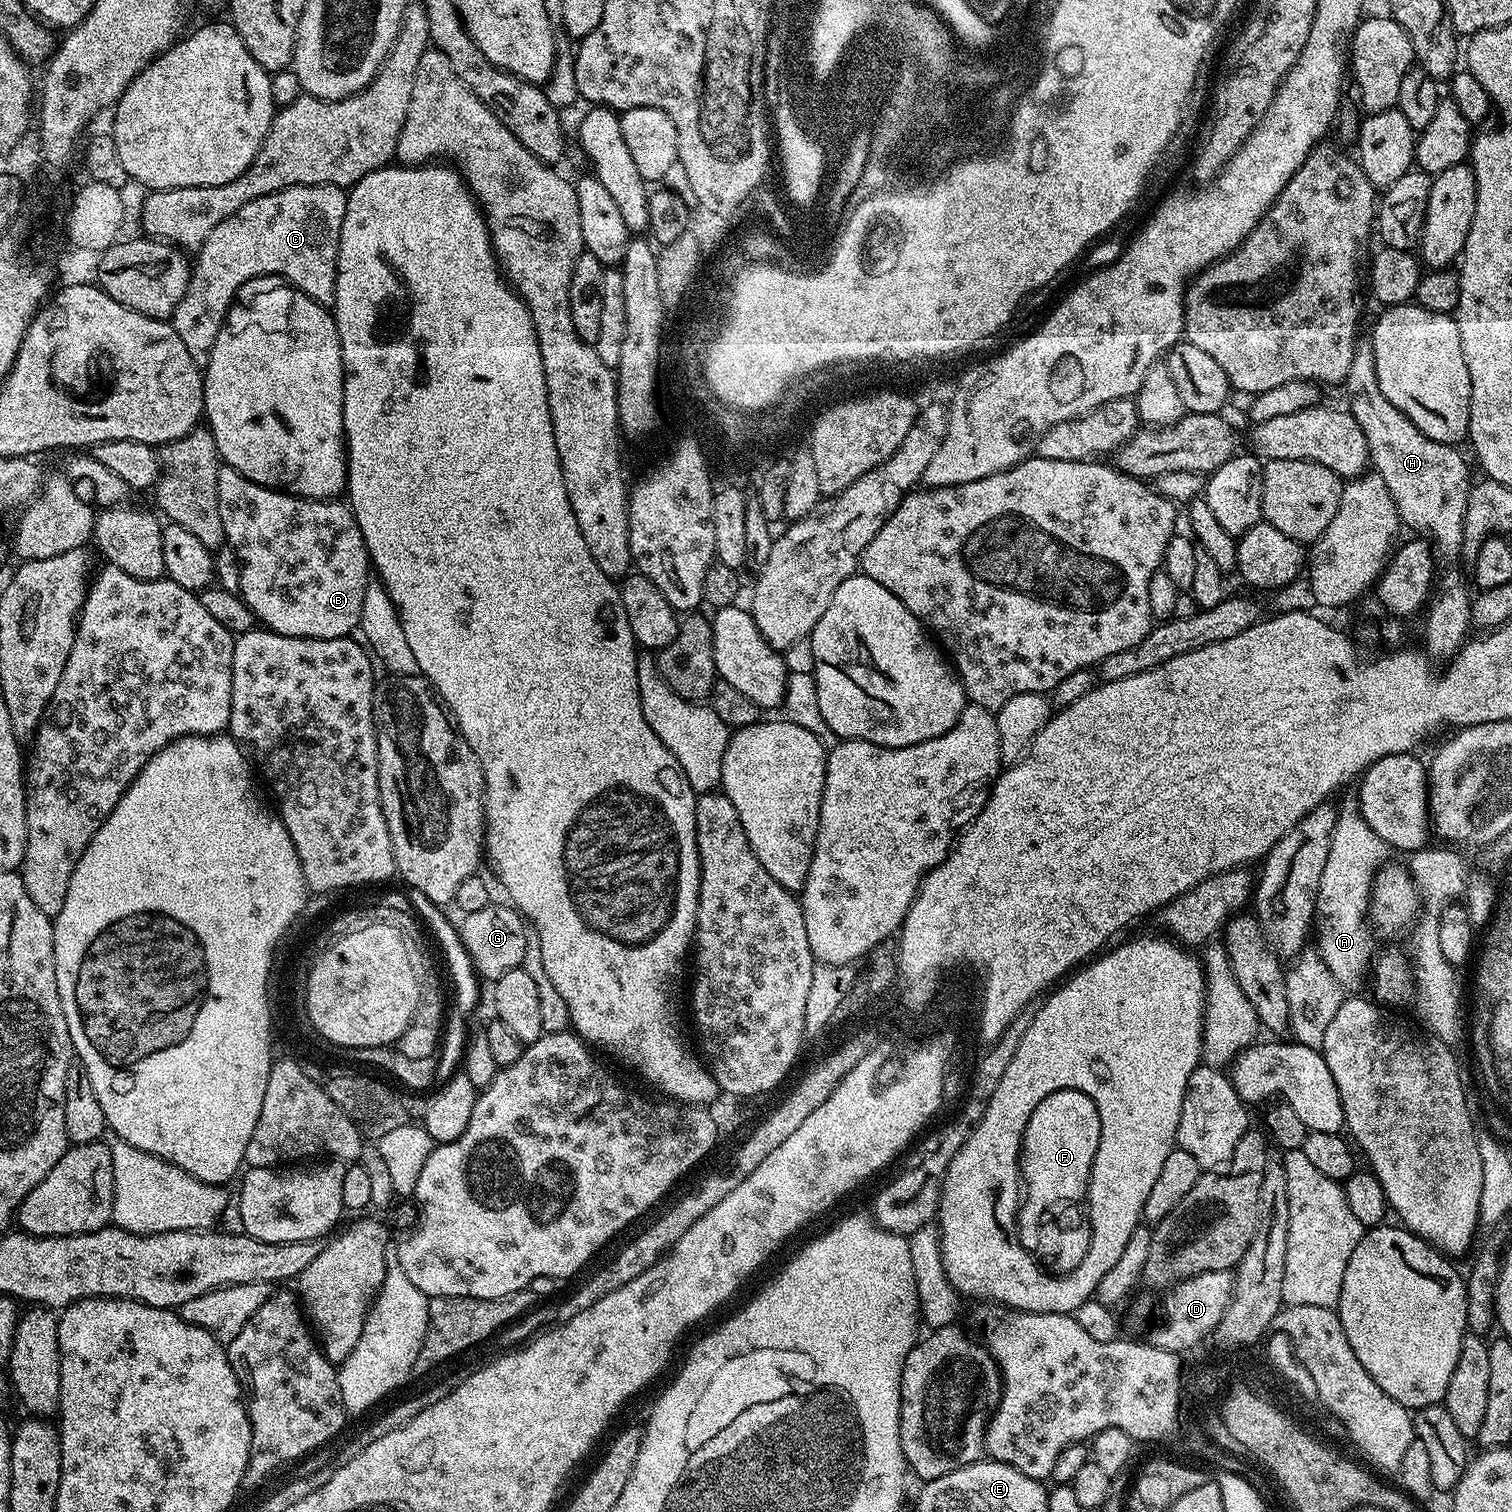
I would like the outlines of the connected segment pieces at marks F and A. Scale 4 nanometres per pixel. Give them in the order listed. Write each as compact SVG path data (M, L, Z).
M1063 1088L1038 1102L1030 1122L1026 1122L1024 1141L1020 1143L1020 1174L1022 1177L1022 1203L1018 1213L1020 1244L1049 1273L1073 1272L1086 1258L1092 1241L1092 1221L1088 1219L1086 1201L1088 1180L1092 1176L1092 1163L1100 1145L1102 1122L1098 1106L1086 1094L1073 1088Z
M1355 795L1346 797L1344 805L1339 805L1338 808L1334 838L1330 846L1330 858L1326 858L1326 870L1322 870L1320 892L1316 896L1318 919L1314 924L1315 935L1320 935L1318 955L1326 962L1326 966L1342 986L1356 984L1363 976L1365 979L1369 975L1370 965L1374 960L1374 951L1372 952L1374 932L1370 927L1368 902L1372 899L1372 880L1381 864L1385 863L1387 856L1384 855L1389 855L1389 852L1388 845L1382 842L1382 838L1378 838L1378 834L1374 834L1374 830L1370 830L1366 818L1362 818L1359 799Z

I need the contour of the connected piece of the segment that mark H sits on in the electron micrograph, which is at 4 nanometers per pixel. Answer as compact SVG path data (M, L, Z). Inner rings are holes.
M1364 338L1357 343L1354 362L1350 362L1348 377L1344 379L1343 387L1348 388L1347 411L1352 413L1352 417L1362 426L1362 434L1366 434L1368 443L1368 455L1371 467L1375 475L1386 482L1386 490L1396 503L1396 509L1400 515L1400 523L1405 529L1413 528L1413 533L1423 534L1434 545L1435 551L1444 556L1460 556L1464 546L1464 519L1466 518L1466 506L1468 505L1468 464L1464 461L1464 456L1459 451L1459 447L1434 442L1382 394L1382 386L1378 386L1378 374L1374 366L1374 354L1372 353L1371 339Z

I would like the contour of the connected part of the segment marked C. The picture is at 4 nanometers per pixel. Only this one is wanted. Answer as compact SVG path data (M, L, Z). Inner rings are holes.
M333 184L294 186L246 202L238 214L226 218L198 249L192 277L170 323L194 362L204 366L236 293L256 276L283 276L293 288L325 306L336 302L336 259L348 192Z

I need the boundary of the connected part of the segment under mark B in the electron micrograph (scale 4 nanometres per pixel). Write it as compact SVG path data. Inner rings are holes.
M227 466L221 467L218 474L218 510L222 514L222 526L227 543L231 544L236 552L236 559L240 561L240 591L248 609L252 611L253 617L267 631L277 632L283 636L300 636L304 640L342 640L353 635L360 626L362 618L362 602L366 598L366 590L370 583L370 561L366 542L362 538L362 530L356 521L356 515L347 503L339 499L331 500L308 500L304 496L294 496L291 492L285 492L279 488L267 488L258 482L250 482L238 470Z

